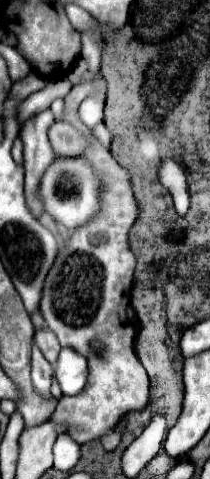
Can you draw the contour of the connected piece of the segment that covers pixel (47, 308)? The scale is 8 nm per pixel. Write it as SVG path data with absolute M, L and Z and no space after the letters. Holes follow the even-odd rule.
M52 80L48 86L40 92L34 92L30 96L30 104L20 102L16 106L16 118L18 124L24 126L24 122L42 110L50 106L54 98L64 98L64 122L54 122L54 128L50 128L48 136L52 142L52 148L56 154L78 154L84 148L82 136L88 140L88 146L82 154L76 158L84 158L90 162L90 166L102 174L102 186L100 186L100 212L92 222L76 228L64 248L58 250L56 262L52 264L52 270L48 272L48 280L44 280L44 290L40 298L40 312L48 324L48 328L56 334L62 348L72 346L78 354L84 354L88 358L88 382L84 390L76 396L62 396L62 400L56 406L54 420L64 422L70 428L70 436L78 442L92 442L101 440L104 449L114 451L120 441L121 434L114 430L118 420L132 412L142 410L148 404L148 374L134 352L134 338L136 328L126 326L126 308L130 304L130 290L132 290L132 276L134 276L134 254L128 246L128 230L134 224L138 216L138 206L130 190L130 176L126 170L122 170L110 152L106 150L110 146L110 132L104 124L98 124L94 130L88 130L80 118L78 118L78 106L82 102L82 88L72 86L68 80ZM100 340L106 348L102 358L90 356L90 342Z

